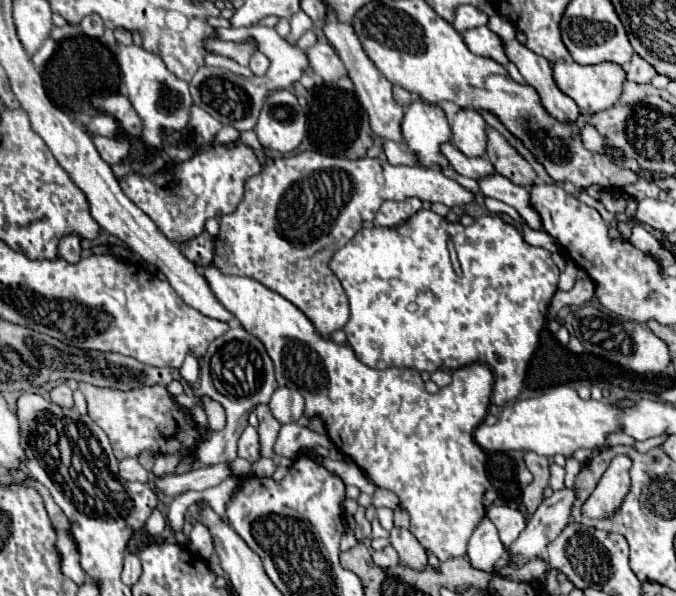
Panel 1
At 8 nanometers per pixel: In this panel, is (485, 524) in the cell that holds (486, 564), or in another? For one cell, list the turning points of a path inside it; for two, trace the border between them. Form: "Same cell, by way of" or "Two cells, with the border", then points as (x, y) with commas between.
Same cell, by way of (491, 534)

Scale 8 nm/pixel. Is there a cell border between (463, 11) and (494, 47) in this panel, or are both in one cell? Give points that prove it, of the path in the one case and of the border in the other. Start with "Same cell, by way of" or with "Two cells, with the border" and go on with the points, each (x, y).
Two cells, with the border (463, 34), (466, 31), (468, 31), (468, 29), (475, 29), (476, 27), (488, 26)

